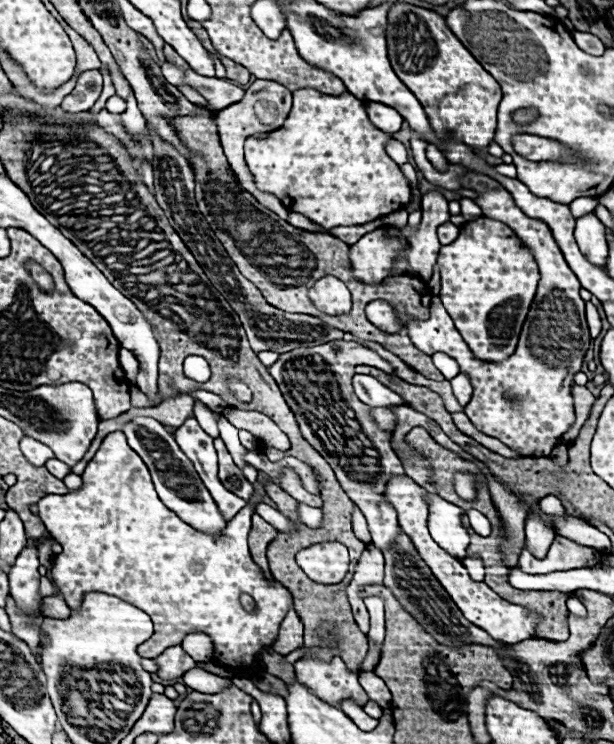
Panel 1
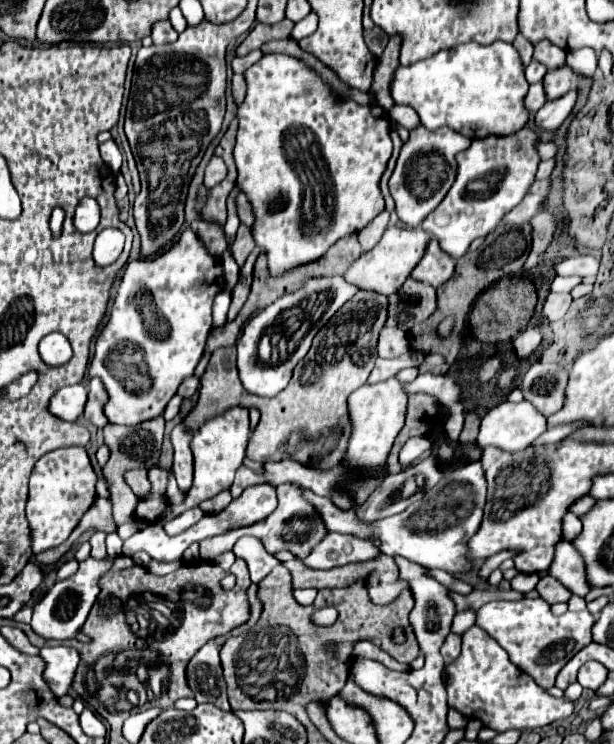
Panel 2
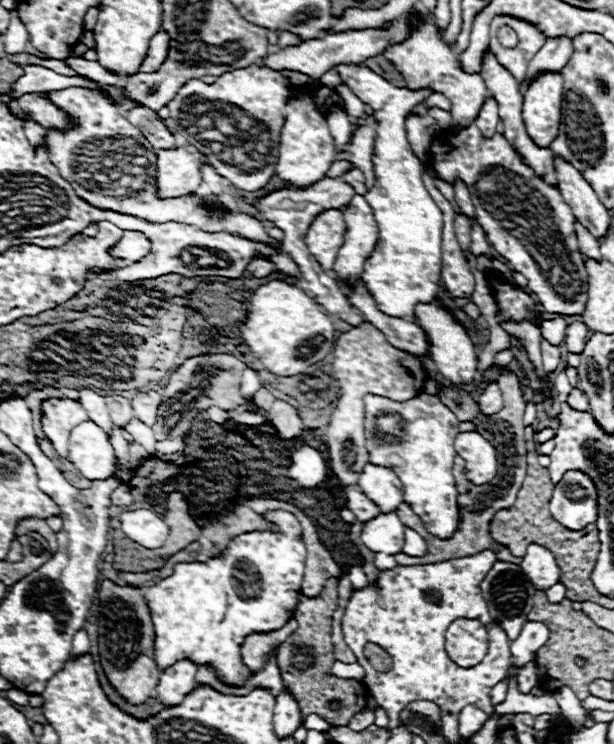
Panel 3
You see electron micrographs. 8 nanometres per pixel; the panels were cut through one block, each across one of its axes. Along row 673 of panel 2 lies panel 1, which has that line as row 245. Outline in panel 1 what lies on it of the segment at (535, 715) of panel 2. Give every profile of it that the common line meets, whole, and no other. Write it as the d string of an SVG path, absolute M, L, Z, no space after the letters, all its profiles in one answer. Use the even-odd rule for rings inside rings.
M482 216L460 226L458 238L442 246L436 266L440 270L442 304L472 354L486 362L510 358L540 280L530 250L508 226Z

